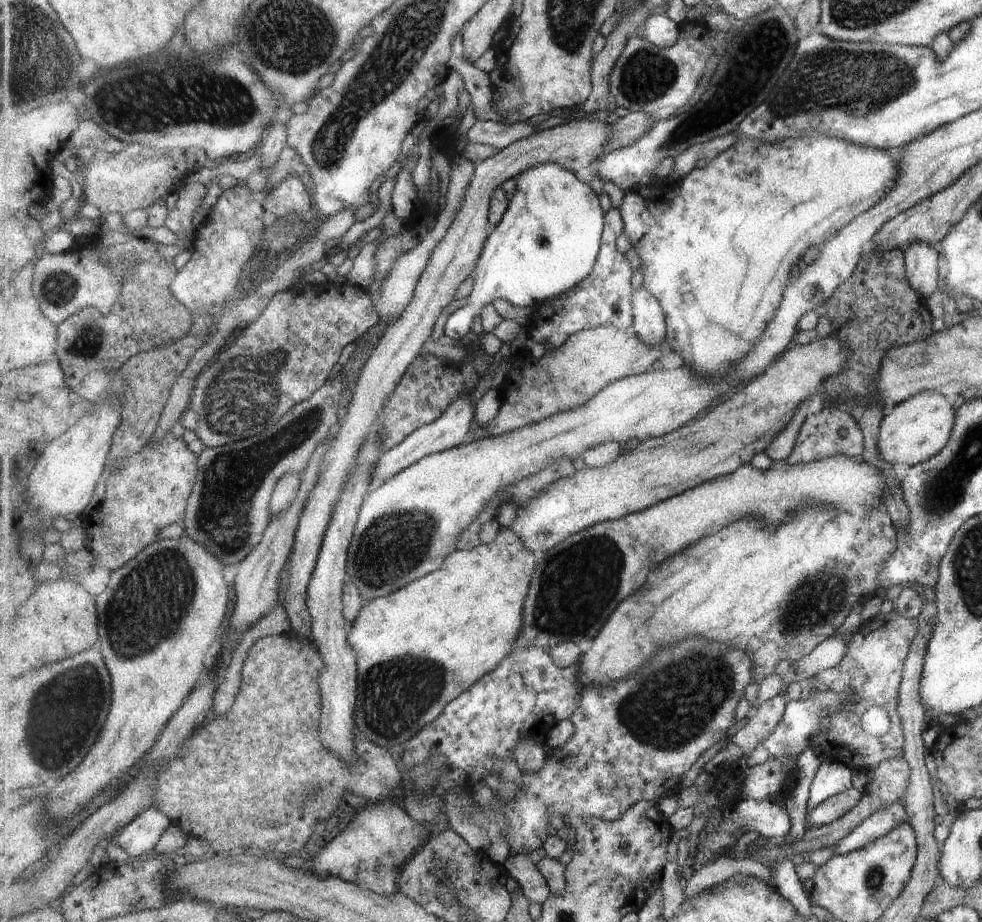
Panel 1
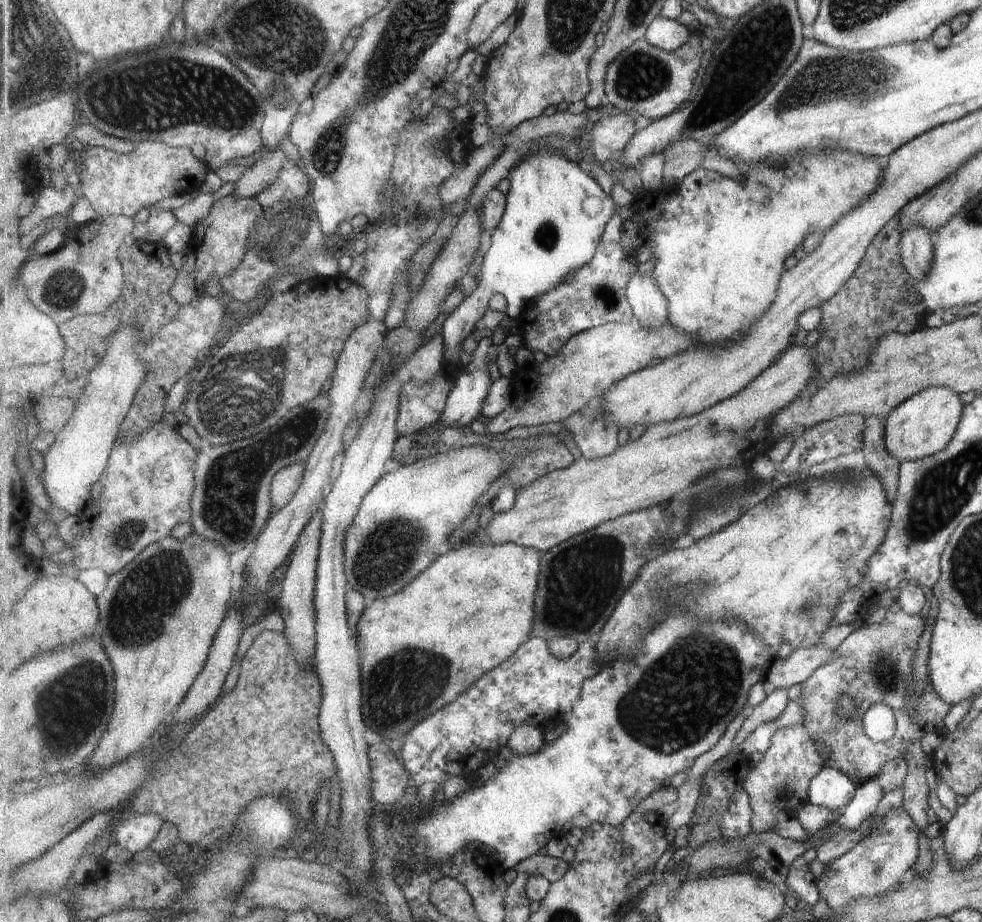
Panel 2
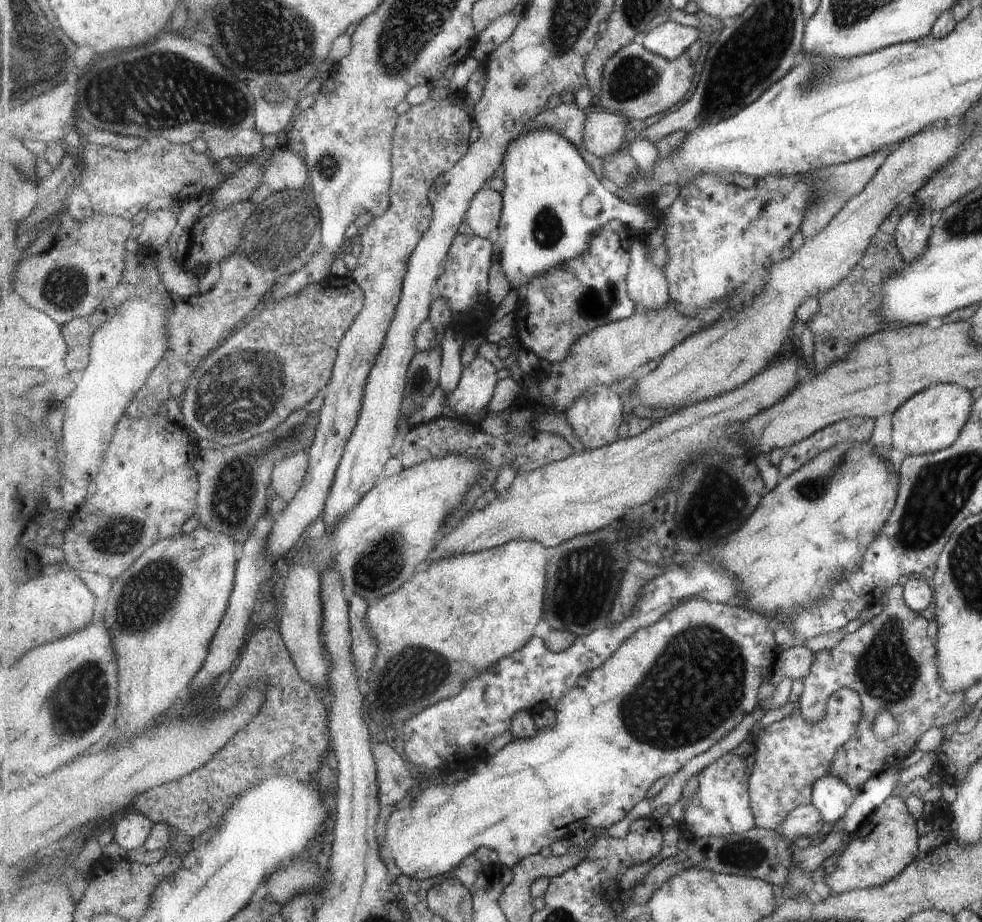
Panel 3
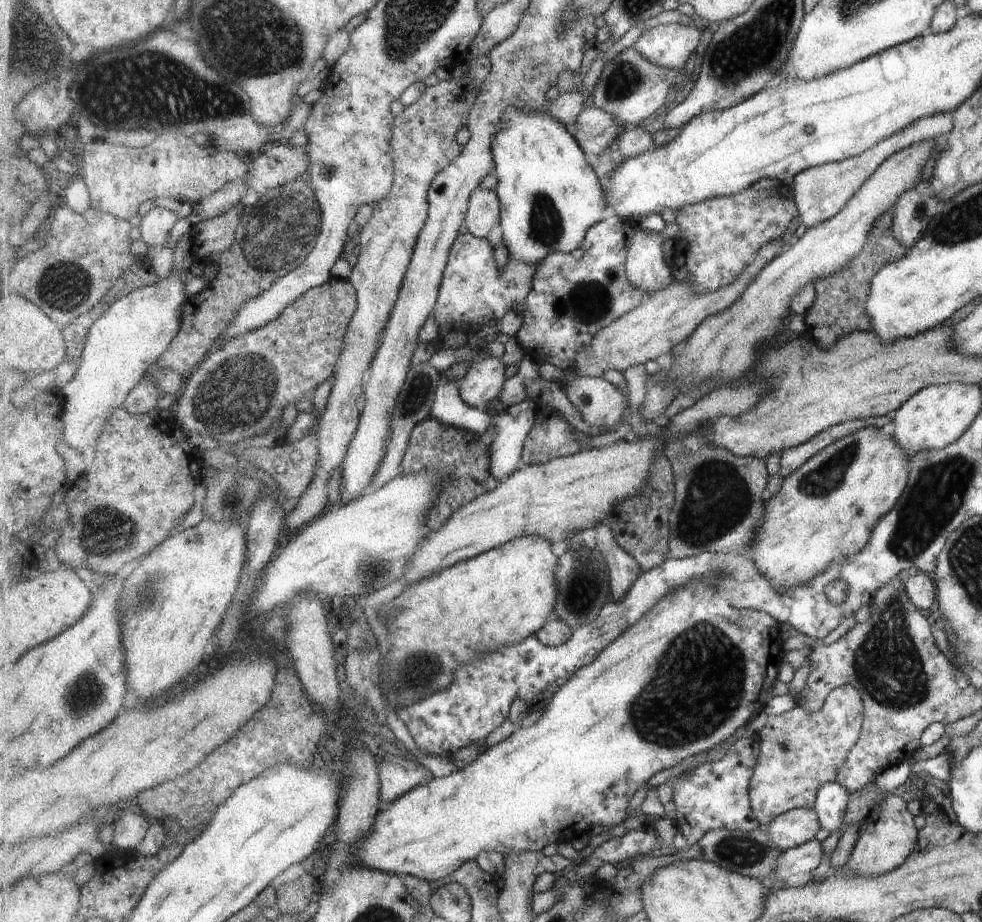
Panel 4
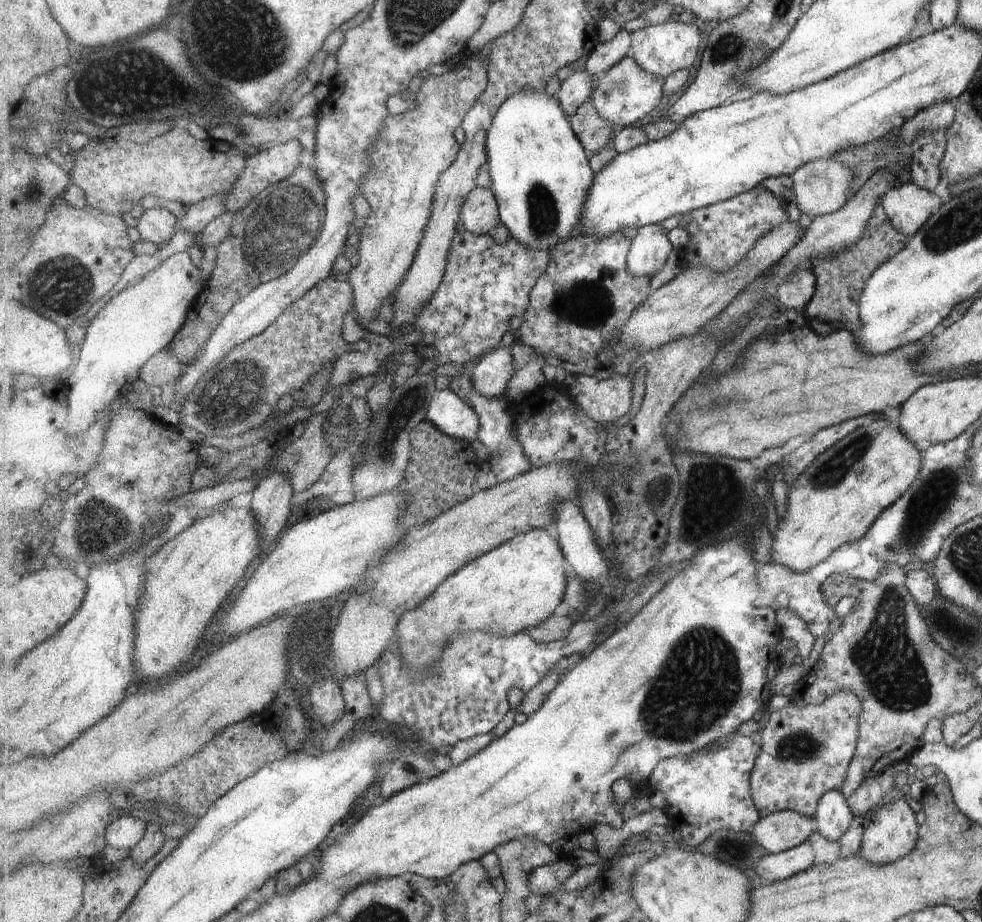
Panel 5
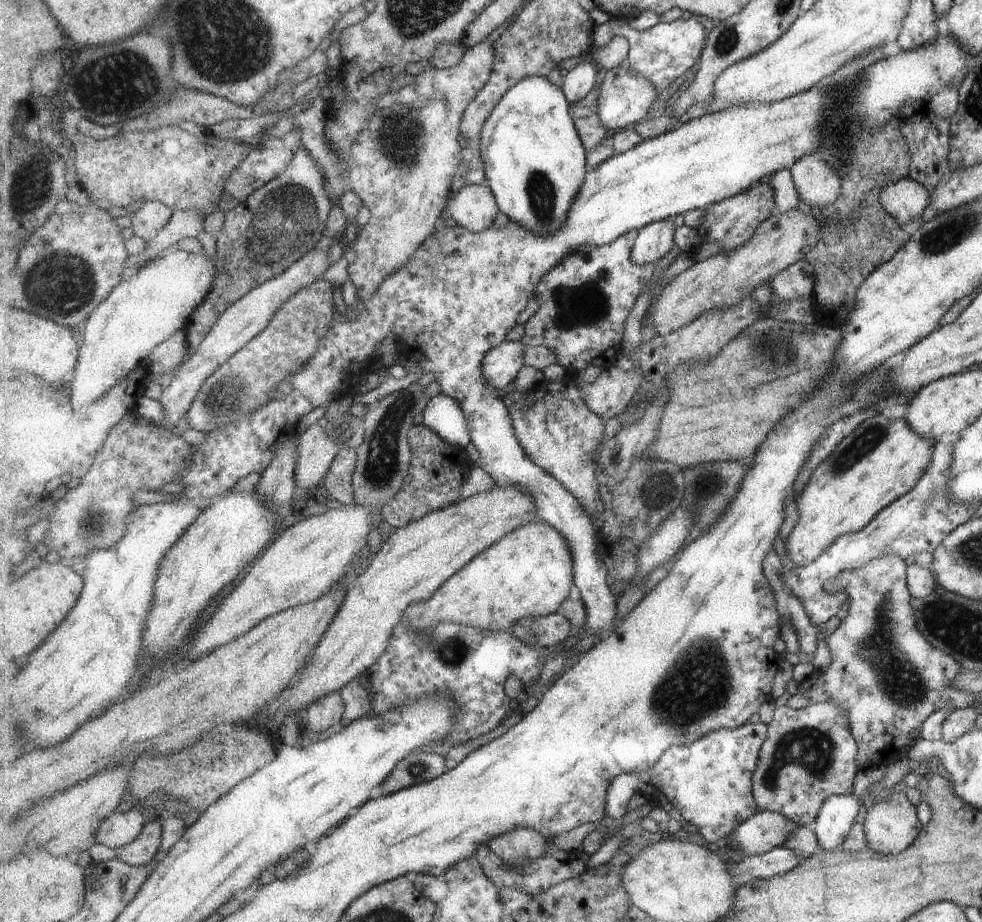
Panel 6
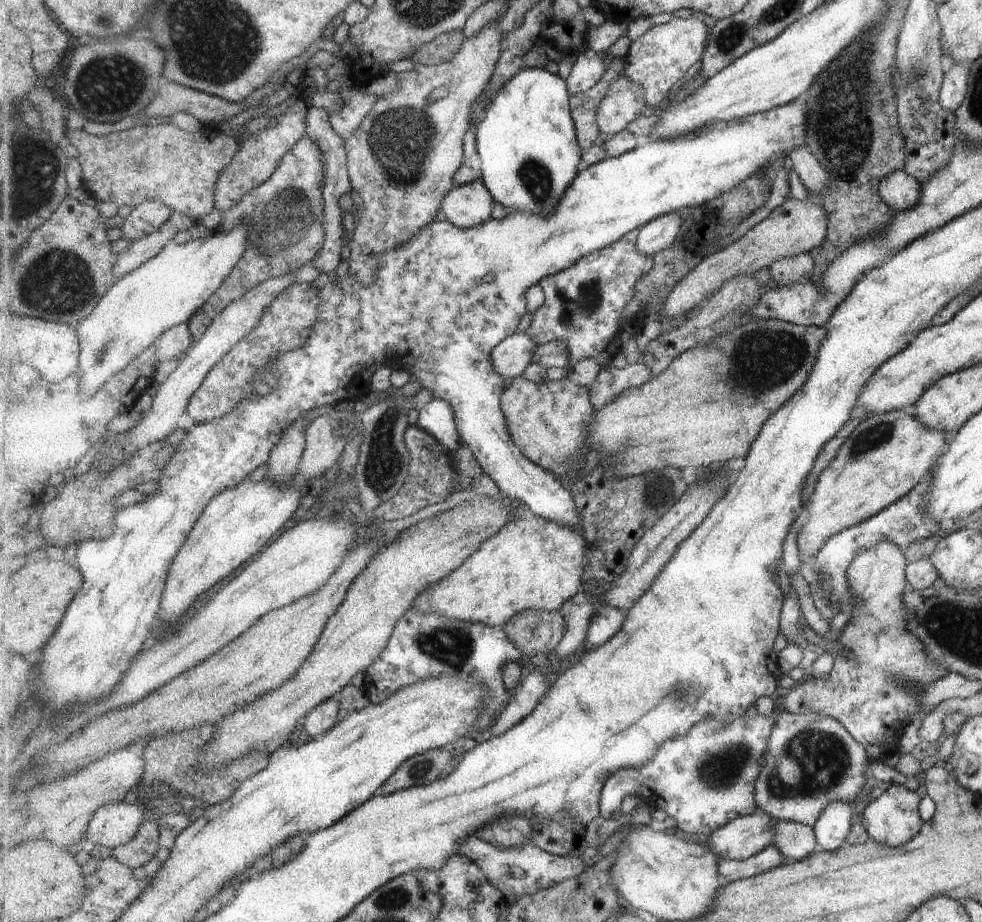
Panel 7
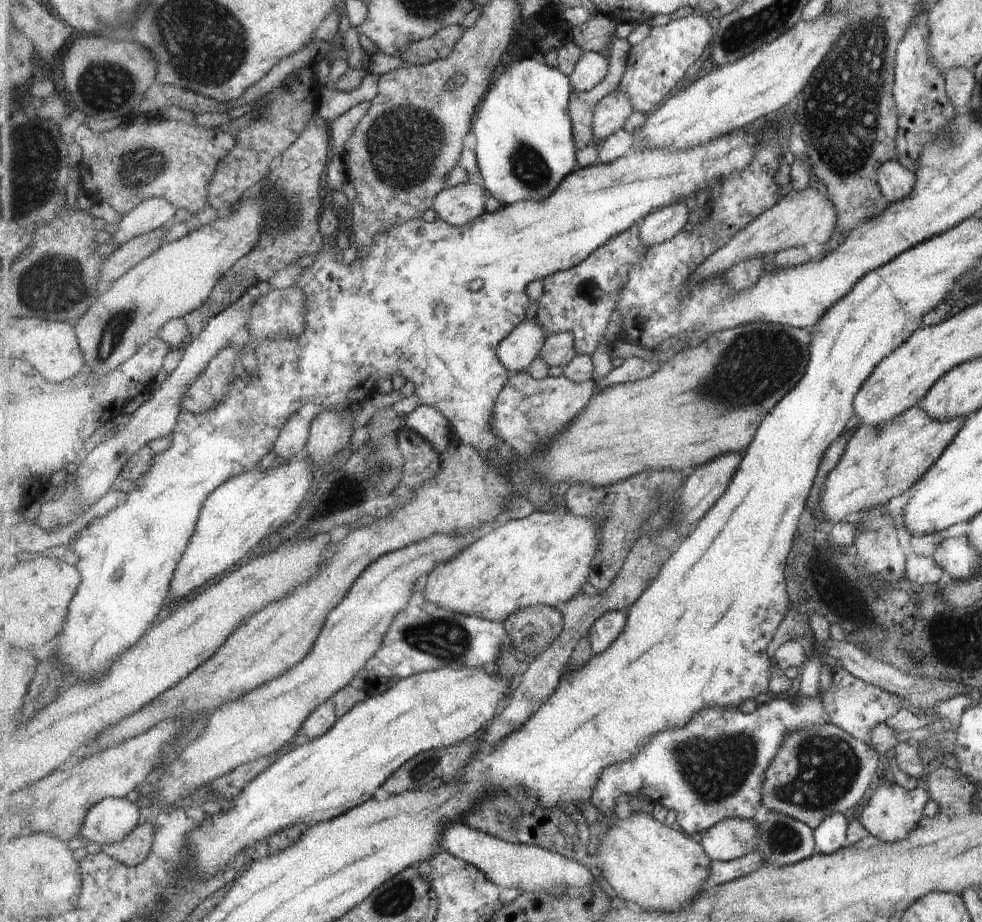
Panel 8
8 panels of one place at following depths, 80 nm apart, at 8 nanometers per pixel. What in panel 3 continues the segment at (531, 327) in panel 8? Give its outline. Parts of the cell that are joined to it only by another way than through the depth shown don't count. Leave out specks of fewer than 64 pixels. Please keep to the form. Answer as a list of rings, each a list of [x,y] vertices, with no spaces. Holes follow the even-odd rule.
[[[475,353],[472,361],[463,368],[448,406],[459,417],[482,414],[488,409],[498,382],[497,368]]]

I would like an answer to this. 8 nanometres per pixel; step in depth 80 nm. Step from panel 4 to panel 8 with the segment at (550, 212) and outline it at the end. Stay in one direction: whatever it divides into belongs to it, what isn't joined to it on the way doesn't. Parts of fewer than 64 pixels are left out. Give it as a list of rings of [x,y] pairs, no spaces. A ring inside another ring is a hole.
[[[539,54],[521,56],[509,66],[500,68],[473,122],[472,132],[477,138],[475,151],[485,179],[485,189],[504,206],[548,200],[566,176],[577,169],[578,146],[570,115],[570,96],[575,90],[569,76],[548,66],[542,57]]]

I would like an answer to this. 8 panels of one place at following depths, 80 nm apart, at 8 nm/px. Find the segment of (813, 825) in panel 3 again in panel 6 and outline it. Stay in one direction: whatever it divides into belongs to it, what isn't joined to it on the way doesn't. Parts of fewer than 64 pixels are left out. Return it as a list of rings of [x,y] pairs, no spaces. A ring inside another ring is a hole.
[[[760,811],[759,814],[740,824],[736,828],[736,832],[729,836],[729,840],[731,840],[731,846],[734,849],[739,849],[744,856],[762,855],[785,846],[798,826],[801,825],[795,824],[784,814],[773,811]]]

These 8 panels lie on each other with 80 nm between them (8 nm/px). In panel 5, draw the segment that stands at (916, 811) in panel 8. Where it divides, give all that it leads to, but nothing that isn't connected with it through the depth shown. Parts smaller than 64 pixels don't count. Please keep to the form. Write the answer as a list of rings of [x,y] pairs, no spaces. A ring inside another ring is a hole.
[[[904,799],[884,800],[870,810],[863,825],[861,844],[856,856],[872,865],[886,865],[895,862],[916,846],[918,824],[915,822],[914,812]]]

